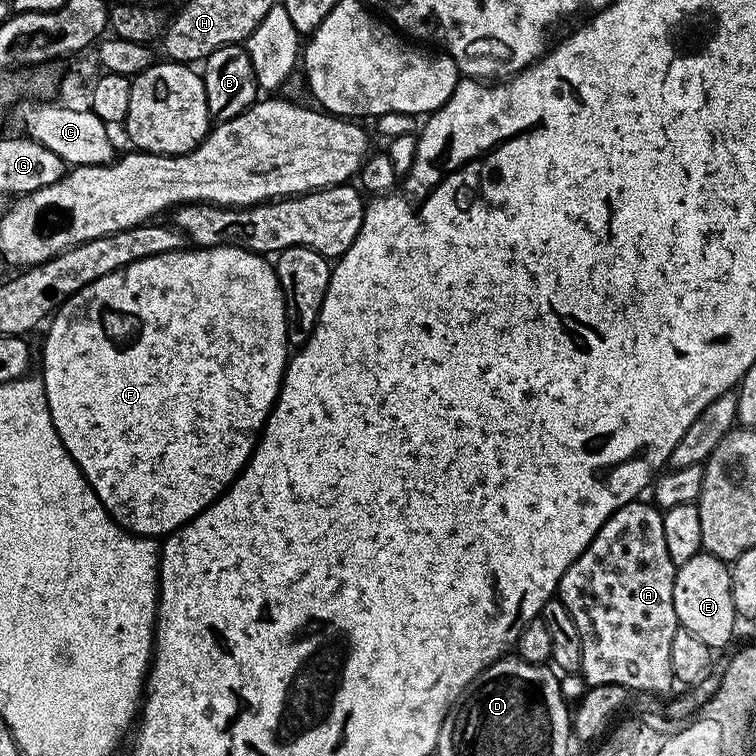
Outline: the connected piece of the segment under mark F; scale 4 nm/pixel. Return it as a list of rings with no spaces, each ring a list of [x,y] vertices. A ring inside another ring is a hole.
[[[230,244],[217,248],[188,246],[179,252],[154,254],[150,258],[130,262],[124,268],[90,282],[60,305],[47,325],[42,379],[50,418],[66,450],[88,479],[94,494],[98,494],[108,515],[129,532],[153,538],[167,537],[168,533],[187,524],[200,511],[213,504],[252,457],[252,450],[280,394],[284,370],[290,359],[284,295],[275,267],[264,260],[267,259],[261,253],[233,248]]]

